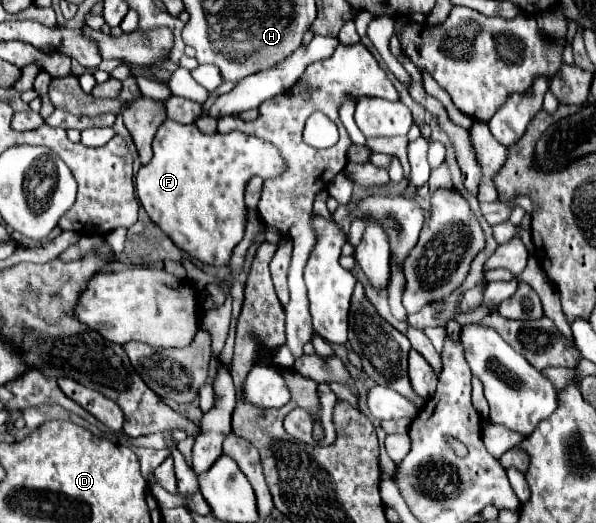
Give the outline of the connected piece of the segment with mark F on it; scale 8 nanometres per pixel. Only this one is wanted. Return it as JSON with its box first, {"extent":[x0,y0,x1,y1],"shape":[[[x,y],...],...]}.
{"extent":[135,120,285,266],"shape":[[[165,120],[157,130],[153,140],[153,158],[149,164],[141,166],[135,178],[137,196],[151,216],[153,222],[161,226],[165,234],[191,258],[197,258],[211,266],[223,266],[231,260],[233,248],[243,240],[247,226],[247,206],[243,202],[245,186],[253,178],[253,174],[261,174],[263,180],[279,178],[285,170],[285,158],[279,150],[257,136],[249,136],[243,132],[227,132],[227,134],[203,134],[195,124],[179,124],[173,120]]]}

